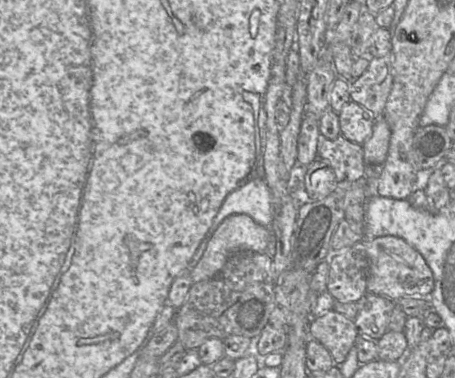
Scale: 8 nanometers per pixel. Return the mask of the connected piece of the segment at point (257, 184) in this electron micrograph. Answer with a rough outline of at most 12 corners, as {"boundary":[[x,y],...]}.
{"boundary":[[256,176],[227,195],[190,261],[201,259],[221,222],[247,214],[272,223],[272,194]]}

